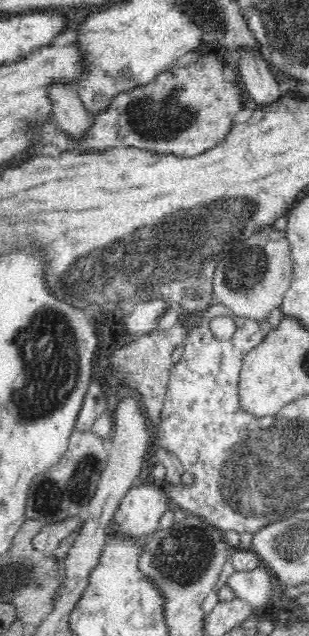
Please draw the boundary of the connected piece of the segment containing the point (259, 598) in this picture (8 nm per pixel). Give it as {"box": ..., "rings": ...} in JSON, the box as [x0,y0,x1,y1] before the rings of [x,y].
{"box":[225,567,271,608],"rings":[[[263,567],[248,572],[234,572],[227,577],[225,586],[233,595],[248,601],[253,608],[268,608],[269,591],[271,591],[270,573]]]}

